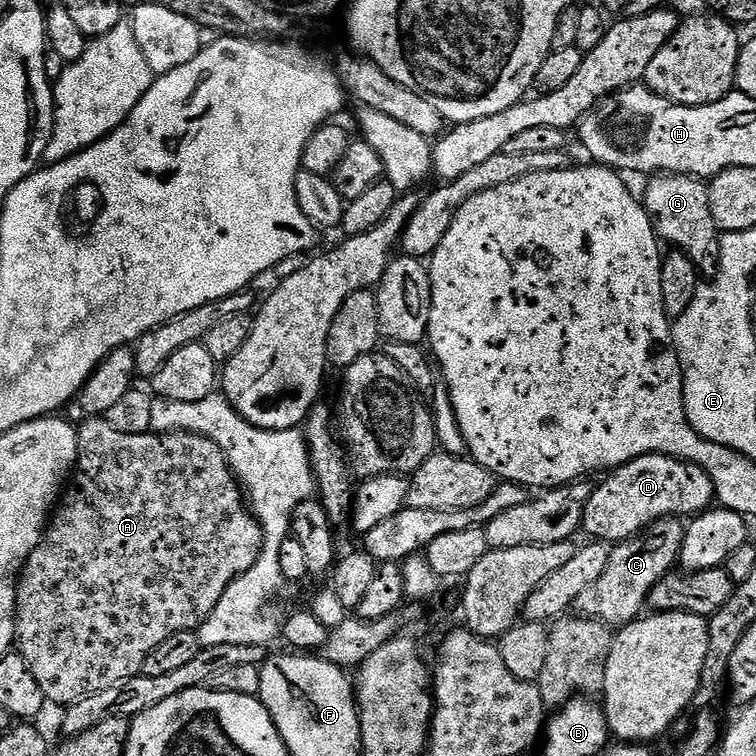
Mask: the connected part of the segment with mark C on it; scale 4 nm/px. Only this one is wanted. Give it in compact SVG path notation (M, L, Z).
M676 518L657 520L631 540L619 541L609 551L606 568L602 570L602 576L596 584L586 586L586 590L578 594L574 605L575 611L581 616L587 616L589 620L598 620L601 624L609 626L631 624L645 611L649 590L665 573L677 567L682 541L684 528L681 521Z

